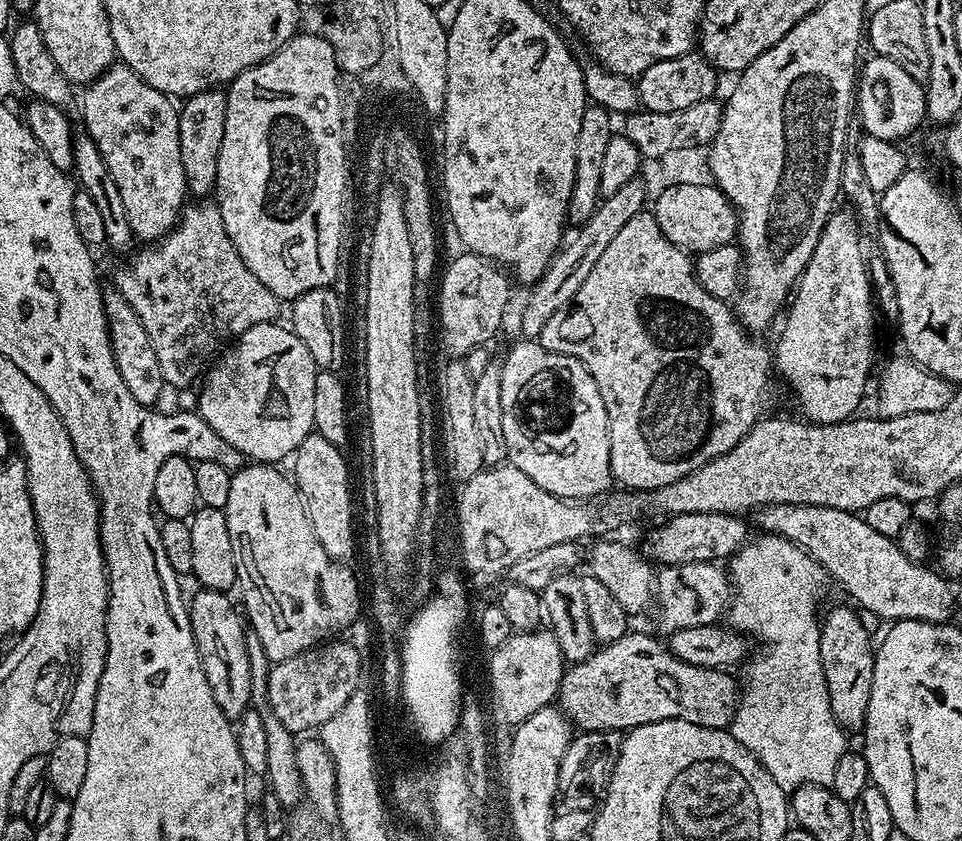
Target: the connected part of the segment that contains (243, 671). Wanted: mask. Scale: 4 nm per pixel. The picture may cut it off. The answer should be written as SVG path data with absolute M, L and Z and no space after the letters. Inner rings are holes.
M205 588L197 593L197 596L190 600L188 617L192 623L198 658L202 662L206 682L210 682L210 694L214 694L214 702L218 702L228 720L235 722L242 713L249 711L252 703L250 662L244 641L246 624L238 608L236 613L228 592L215 592Z

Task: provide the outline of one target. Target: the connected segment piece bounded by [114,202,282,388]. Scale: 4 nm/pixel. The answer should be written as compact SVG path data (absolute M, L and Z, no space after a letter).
M212 202L192 203L181 212L176 227L167 236L151 246L141 247L144 248L141 252L133 251L132 261L117 270L114 281L114 287L130 302L146 328L165 385L172 387L173 384L176 388L188 388L196 379L197 383L206 365L225 345L250 330L250 326L273 323L282 307L276 295L266 290L266 286L254 278L246 262L242 262L234 242L230 242L230 234L226 234L219 207Z

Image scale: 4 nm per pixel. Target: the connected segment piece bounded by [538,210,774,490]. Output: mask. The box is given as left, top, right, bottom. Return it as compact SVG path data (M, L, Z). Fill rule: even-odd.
M641 210L635 216L630 218L630 222L626 222L626 226L622 226L622 230L618 230L618 234L614 234L614 239L610 241L610 246L606 246L606 250L602 250L602 258L598 258L598 262L594 262L594 270L590 270L590 274L586 274L586 282L582 282L582 286L578 286L578 294L574 294L572 301L567 304L562 310L558 310L558 314L554 314L554 318L550 318L550 322L546 322L546 326L542 330L542 334L538 337L538 342L546 350L551 352L561 352L567 356L573 356L575 360L580 360L582 366L586 366L586 370L594 378L594 382L598 386L598 390L602 394L602 402L608 411L608 441L610 442L610 470L612 471L613 481L617 485L625 484L628 488L647 488L653 490L664 487L672 482L678 482L683 476L687 476L692 471L698 470L704 463L709 463L716 456L726 454L731 448L742 439L747 432L765 415L764 403L768 400L768 375L773 375L774 372L774 356L764 344L759 344L759 339L749 338L746 335L745 329L742 327L735 311L725 301L714 298L703 288L696 280L693 261L690 259L689 253L684 249L674 246L674 242L670 242L670 238L666 238L666 234L662 234L662 230L658 226L655 215L651 211Z

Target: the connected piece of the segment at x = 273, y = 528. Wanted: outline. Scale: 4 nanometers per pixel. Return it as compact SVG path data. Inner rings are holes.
M252 462L242 471L233 472L230 498L223 508L234 546L238 588L244 591L243 611L251 631L262 638L262 650L266 650L272 662L294 658L294 654L317 647L331 637L328 636L331 632L346 627L360 612L360 588L351 570L343 568L339 559L326 554L314 534L295 483L274 468L277 467L268 462Z

